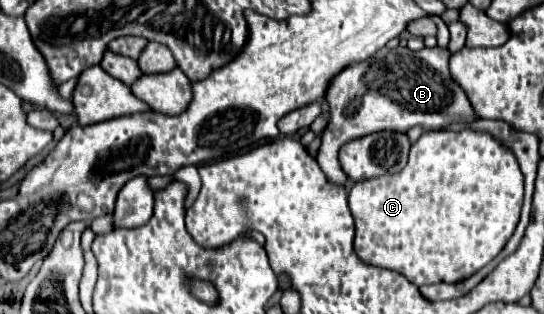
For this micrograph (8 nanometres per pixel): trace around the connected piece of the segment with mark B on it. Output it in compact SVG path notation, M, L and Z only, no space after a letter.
M402 46L394 50L382 48L370 56L370 60L352 64L330 82L326 90L326 100L330 104L330 122L322 132L322 146L316 156L328 182L346 186L348 178L338 166L338 150L342 144L354 138L382 130L408 132L408 128L414 126L422 126L428 132L448 128L448 124L456 122L472 124L474 120L480 120L474 114L466 92L462 92L462 88L458 88L450 76L450 56L450 50L438 46L422 48L418 52Z

